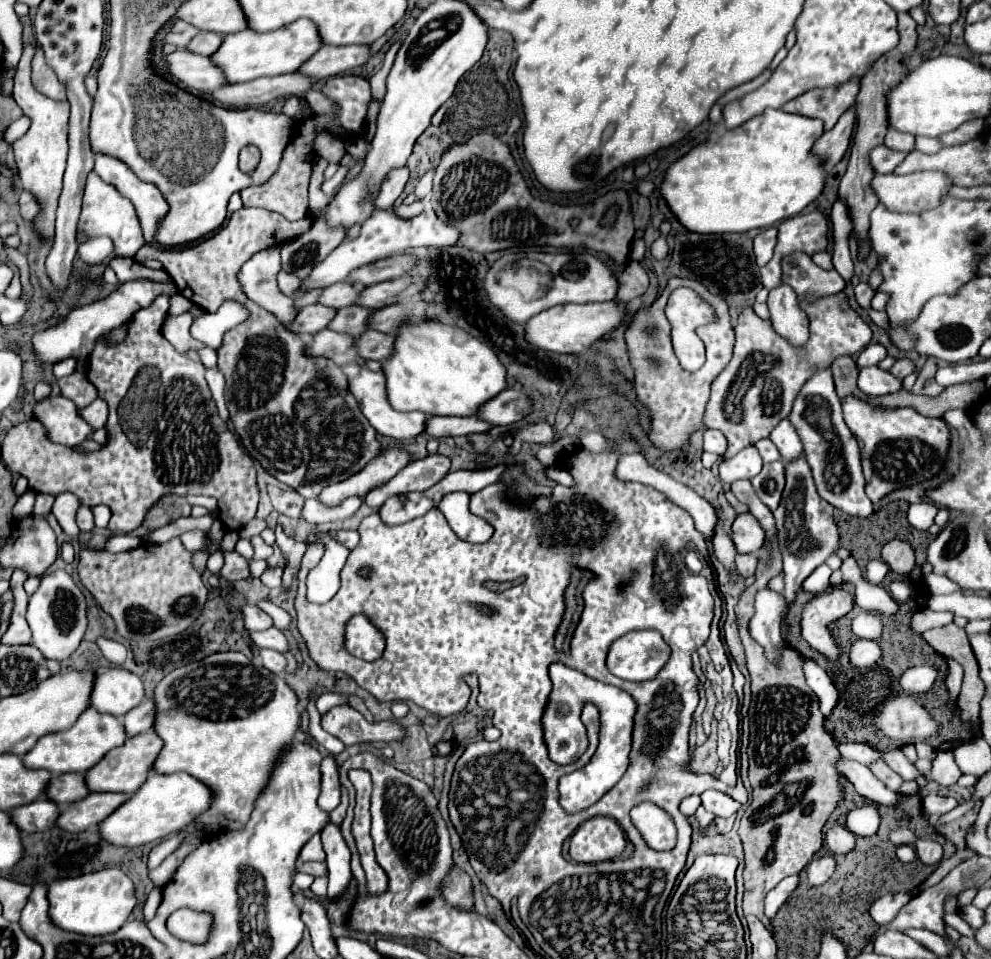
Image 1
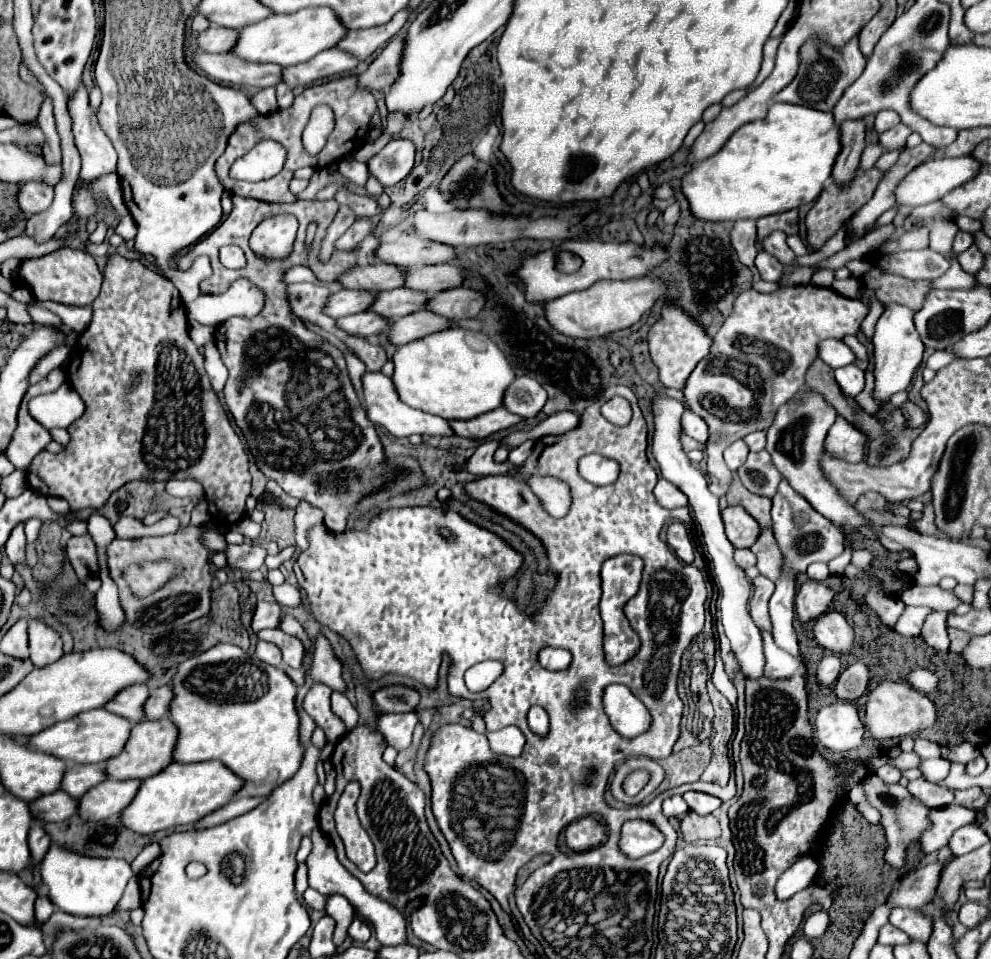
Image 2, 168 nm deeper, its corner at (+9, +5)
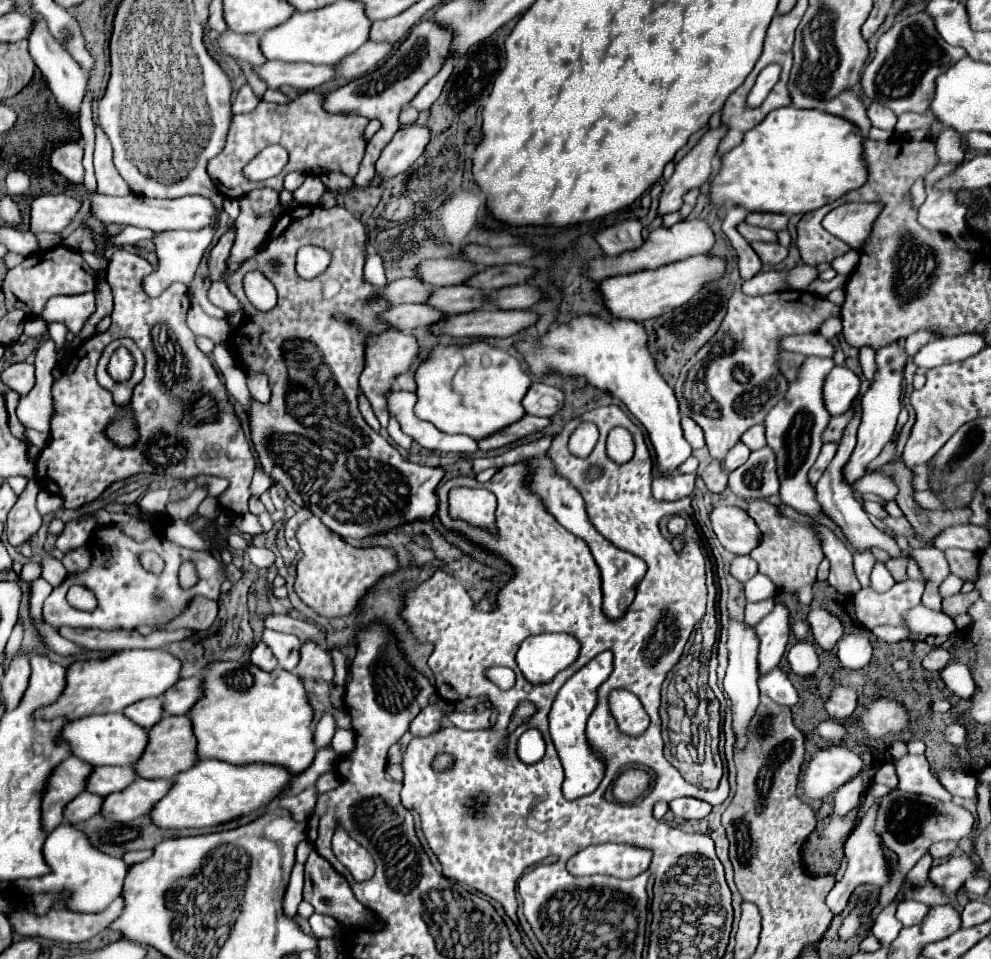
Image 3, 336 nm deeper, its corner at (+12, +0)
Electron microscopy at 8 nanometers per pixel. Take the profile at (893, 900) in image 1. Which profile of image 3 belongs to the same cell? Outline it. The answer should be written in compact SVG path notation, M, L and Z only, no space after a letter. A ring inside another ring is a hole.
M961 853L961 855L951 857L949 861L937 865L937 867L931 867L929 881L935 887L939 887L945 895L951 895L965 883L965 879L969 879L973 875L975 875L973 861L969 859L967 853Z

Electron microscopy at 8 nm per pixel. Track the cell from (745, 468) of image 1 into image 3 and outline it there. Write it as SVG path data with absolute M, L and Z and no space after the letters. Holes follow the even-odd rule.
M737 443L733 449L729 449L729 453L727 453L725 461L723 461L723 467L725 467L727 471L737 469L739 465L743 465L743 463L747 461L749 453L751 453L751 451L749 451L749 449L747 449L743 443Z

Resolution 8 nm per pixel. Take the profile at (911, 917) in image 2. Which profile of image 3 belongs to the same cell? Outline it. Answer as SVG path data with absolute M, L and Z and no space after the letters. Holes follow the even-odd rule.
M907 899L903 903L899 903L897 907L897 919L903 923L903 927L911 927L911 925L919 925L921 921L925 921L929 913L929 905Z

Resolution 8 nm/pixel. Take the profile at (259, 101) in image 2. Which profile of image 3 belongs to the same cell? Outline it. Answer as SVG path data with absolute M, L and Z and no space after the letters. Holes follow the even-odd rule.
M243 85L239 95L233 101L233 113L249 113L255 109L255 105L261 103L261 97L253 93L253 89L249 85Z

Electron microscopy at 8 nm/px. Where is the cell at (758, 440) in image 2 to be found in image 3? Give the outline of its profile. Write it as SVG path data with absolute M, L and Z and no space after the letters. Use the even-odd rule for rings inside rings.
M755 425L753 429L745 431L741 441L751 449L751 451L757 451L765 445L765 427L763 425Z

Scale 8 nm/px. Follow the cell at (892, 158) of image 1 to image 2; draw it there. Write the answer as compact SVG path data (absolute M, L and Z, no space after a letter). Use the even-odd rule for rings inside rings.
M898 124L896 128L880 134L880 142L886 146L886 150L896 150L896 148L904 148L906 144L906 136L910 136L910 128L906 124Z

